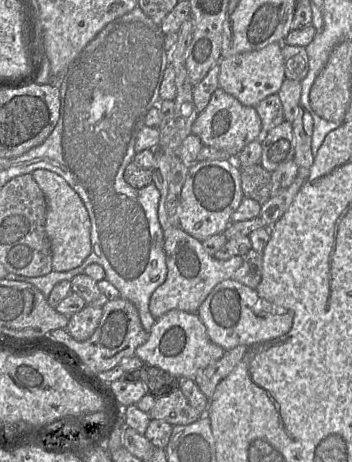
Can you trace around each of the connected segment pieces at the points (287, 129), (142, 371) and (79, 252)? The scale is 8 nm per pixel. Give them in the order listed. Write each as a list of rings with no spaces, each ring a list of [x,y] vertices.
[[[284,120],[259,139],[262,144],[261,165],[270,173],[294,159],[295,141],[292,123]]]
[[[144,364],[140,368],[124,371],[120,380],[141,382],[155,398],[164,396],[180,387],[181,379],[159,367]]]
[[[46,169],[33,171],[32,177],[46,200],[45,231],[51,245],[52,268],[65,272],[80,266],[91,253],[91,222],[88,211],[79,195],[55,172]]]

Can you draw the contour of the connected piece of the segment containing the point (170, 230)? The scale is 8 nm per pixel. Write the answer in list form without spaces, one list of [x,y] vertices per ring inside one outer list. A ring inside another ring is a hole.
[[[155,149],[155,163],[151,169],[152,181],[160,193],[158,204],[158,219],[164,235],[164,250],[166,254],[167,277],[163,284],[151,295],[149,309],[152,316],[158,319],[171,310],[197,313],[200,305],[212,289],[220,282],[232,279],[234,272],[243,261],[242,256],[233,256],[228,260],[218,260],[209,255],[202,243],[186,233],[182,228],[173,226],[168,219],[166,200],[168,195],[168,173],[170,165],[167,157]]]

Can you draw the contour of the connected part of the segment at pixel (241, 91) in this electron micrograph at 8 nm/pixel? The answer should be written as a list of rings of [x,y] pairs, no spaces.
[[[271,43],[262,49],[235,54],[219,61],[219,87],[243,105],[255,107],[260,101],[277,94],[285,80],[282,44]]]

